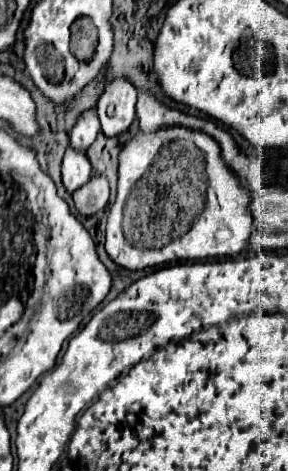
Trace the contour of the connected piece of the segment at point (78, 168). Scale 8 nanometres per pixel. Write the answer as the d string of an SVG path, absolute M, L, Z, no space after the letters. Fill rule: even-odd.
M71 146L65 150L61 174L63 174L63 184L69 192L75 192L77 188L81 188L89 180L91 170L93 168L91 168L91 162L89 162L85 152L73 150Z

